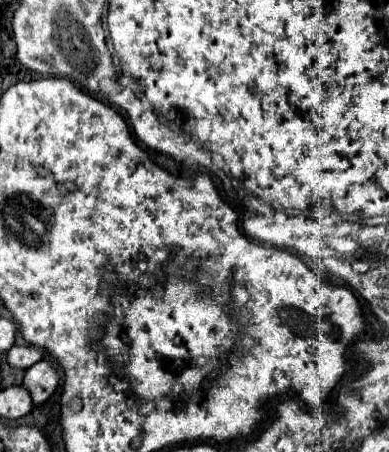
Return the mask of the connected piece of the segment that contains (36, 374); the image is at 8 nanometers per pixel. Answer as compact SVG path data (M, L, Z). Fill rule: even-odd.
M41 360L25 370L23 388L31 394L31 400L35 406L43 404L55 392L57 384L59 384L59 376L47 360Z

